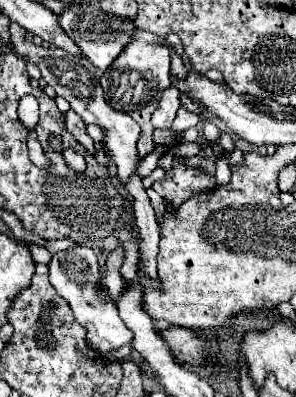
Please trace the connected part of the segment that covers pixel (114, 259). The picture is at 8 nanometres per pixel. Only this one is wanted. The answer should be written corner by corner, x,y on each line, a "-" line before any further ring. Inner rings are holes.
115,248
107,258
107,268
103,270
103,288
107,288
107,292
111,292
111,296
115,296
115,300
119,298
119,292
123,292
119,264
123,264
123,254
119,252
119,248

